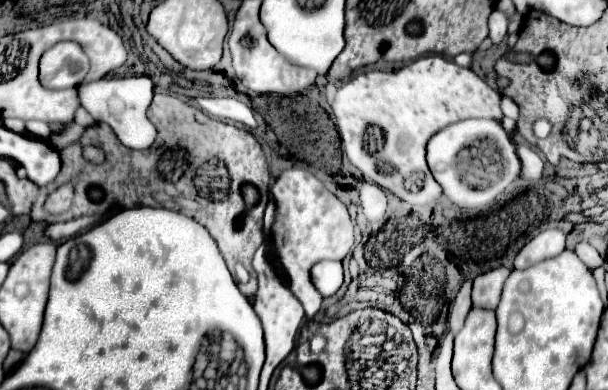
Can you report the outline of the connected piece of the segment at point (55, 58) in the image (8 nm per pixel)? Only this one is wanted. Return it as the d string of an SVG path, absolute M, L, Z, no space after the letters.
M62 41L50 47L40 59L40 83L48 89L78 87L88 73L88 57L82 47Z

